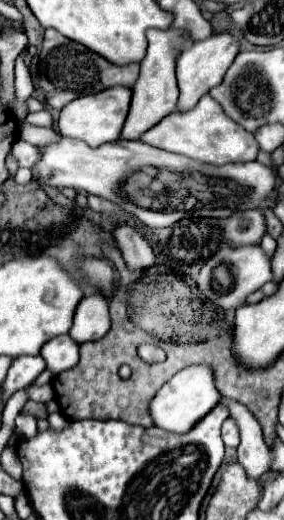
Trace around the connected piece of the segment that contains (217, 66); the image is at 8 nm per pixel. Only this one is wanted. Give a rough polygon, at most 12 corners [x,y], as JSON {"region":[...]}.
{"region":[[231,32],[193,42],[177,60],[177,110],[193,108],[239,54]]}

